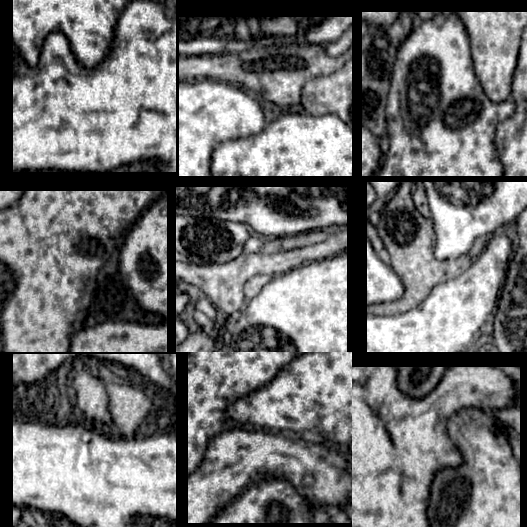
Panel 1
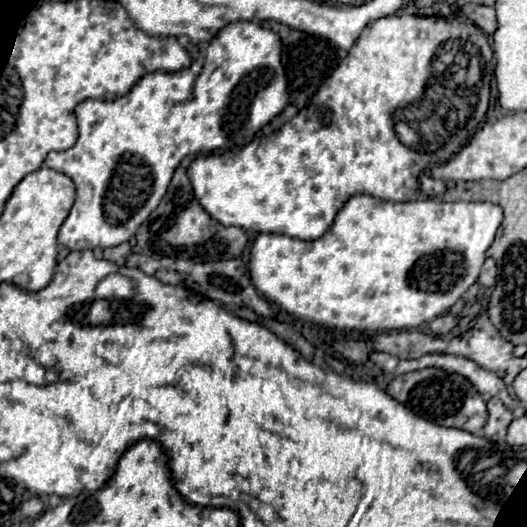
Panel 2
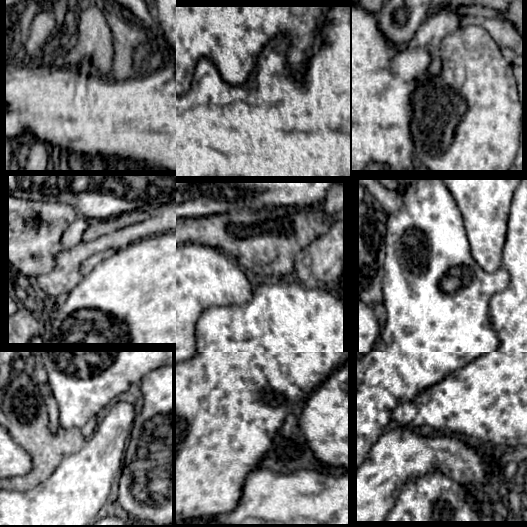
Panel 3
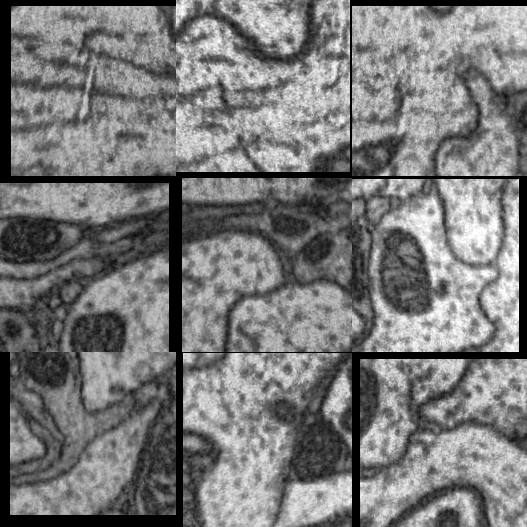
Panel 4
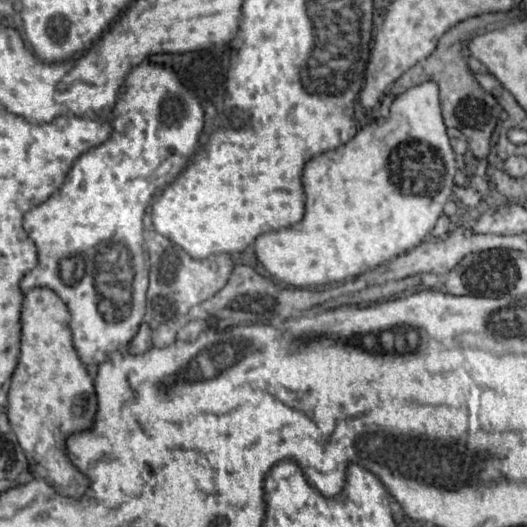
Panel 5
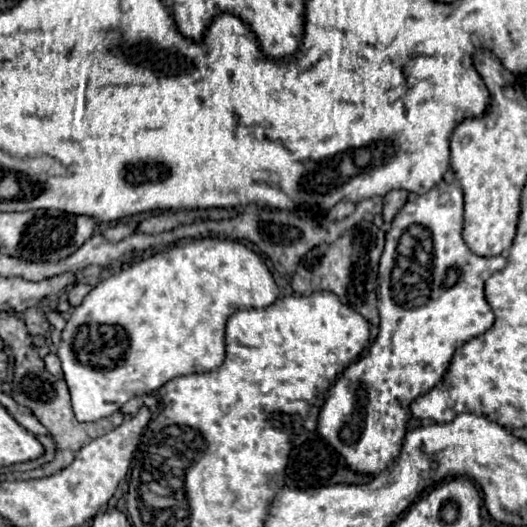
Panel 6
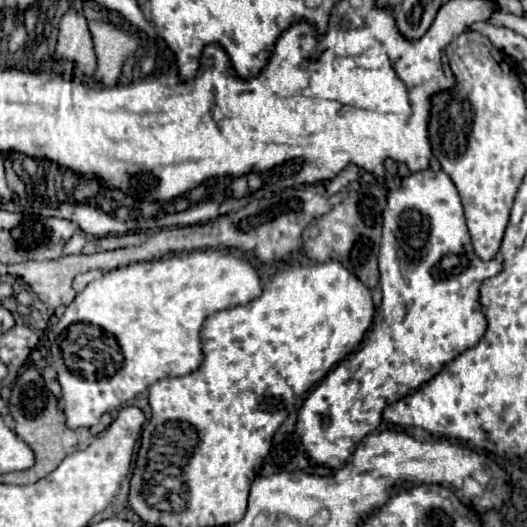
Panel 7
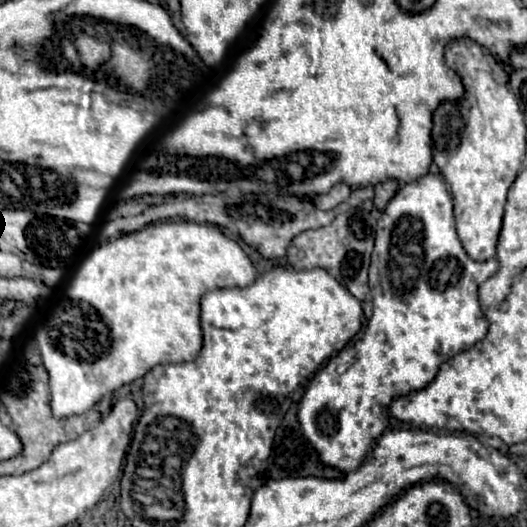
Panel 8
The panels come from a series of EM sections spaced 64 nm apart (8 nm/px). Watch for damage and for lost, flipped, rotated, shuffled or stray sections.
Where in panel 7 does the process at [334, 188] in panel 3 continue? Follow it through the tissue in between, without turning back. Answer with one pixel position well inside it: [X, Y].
[351, 173]

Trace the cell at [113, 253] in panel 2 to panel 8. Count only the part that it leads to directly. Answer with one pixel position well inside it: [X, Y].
[383, 193]

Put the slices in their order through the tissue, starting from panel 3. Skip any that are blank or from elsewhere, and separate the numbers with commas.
3, 7, 1, 8, 5, 6, 4, 2

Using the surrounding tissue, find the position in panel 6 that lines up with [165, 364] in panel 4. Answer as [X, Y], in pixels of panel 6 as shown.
[160, 381]

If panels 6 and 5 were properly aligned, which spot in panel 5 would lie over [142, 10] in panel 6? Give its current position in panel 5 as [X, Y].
[417, 503]

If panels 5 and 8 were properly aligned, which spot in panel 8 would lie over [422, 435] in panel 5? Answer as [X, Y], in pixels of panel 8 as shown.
[148, 91]

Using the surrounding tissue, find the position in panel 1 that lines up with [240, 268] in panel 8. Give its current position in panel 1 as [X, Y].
[256, 118]

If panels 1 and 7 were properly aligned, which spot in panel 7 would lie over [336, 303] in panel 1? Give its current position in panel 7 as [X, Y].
[162, 304]

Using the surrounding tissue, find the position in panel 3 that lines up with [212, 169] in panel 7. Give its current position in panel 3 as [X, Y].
[210, 168]

